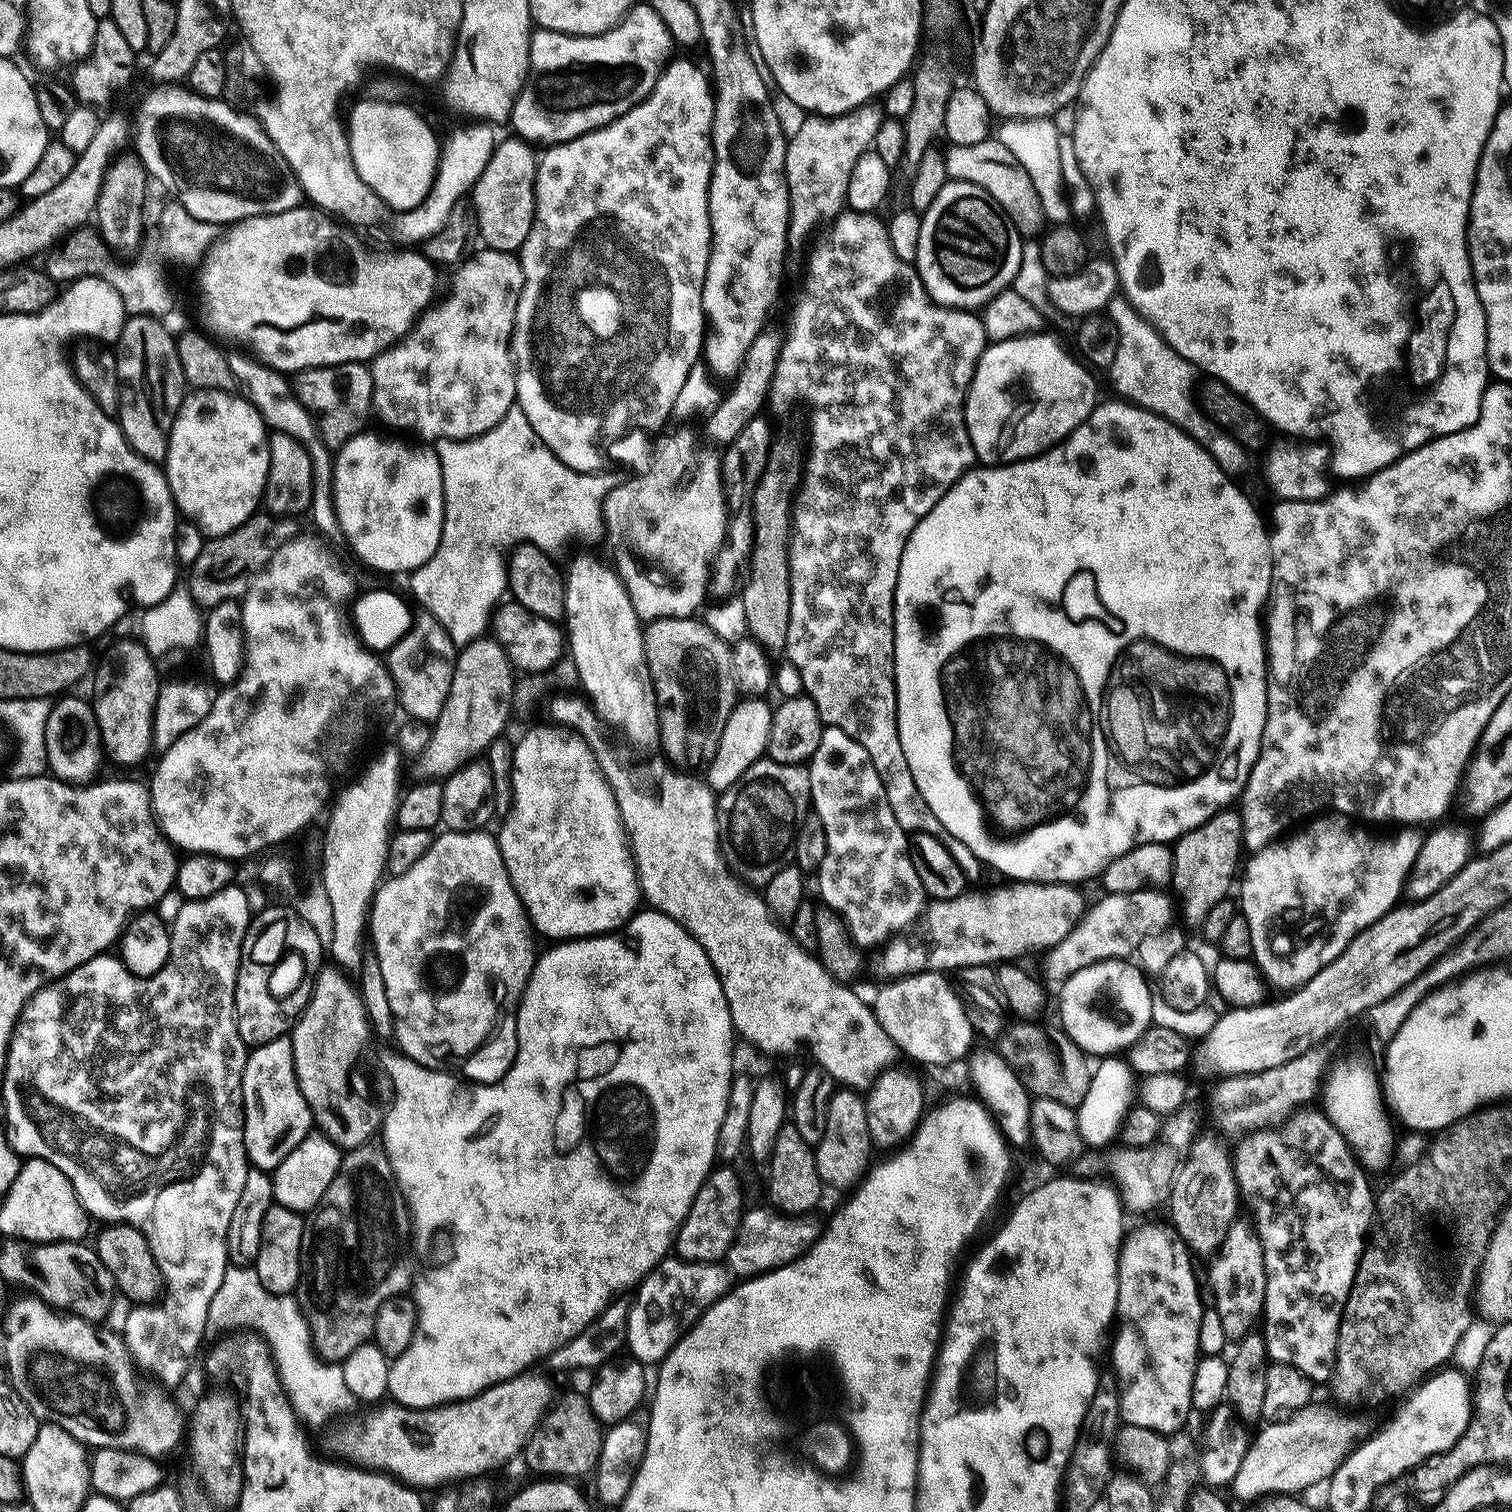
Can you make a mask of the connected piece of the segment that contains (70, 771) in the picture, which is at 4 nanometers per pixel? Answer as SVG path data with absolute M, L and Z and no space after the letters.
M64 694L52 704L46 718L46 758L47 771L67 784L87 784L97 779L96 771L102 761L100 728L96 725L96 715L91 703L77 694Z

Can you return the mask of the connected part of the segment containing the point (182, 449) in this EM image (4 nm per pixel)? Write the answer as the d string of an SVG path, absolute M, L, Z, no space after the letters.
M205 388L189 391L181 402L178 414L174 418L174 426L168 435L168 456L162 461L162 471L168 478L172 500L176 503L179 515L196 524L204 536L208 538L230 534L230 530L242 526L242 522L246 522L252 516L255 516L264 499L264 487L268 481L268 471L270 470L269 435L270 432L264 419L258 414L256 407L243 395L237 394L235 391L223 392L222 390L206 390Z

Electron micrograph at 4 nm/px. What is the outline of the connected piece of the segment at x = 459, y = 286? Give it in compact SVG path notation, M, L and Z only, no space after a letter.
M484 248L477 256L471 256L455 269L456 278L448 298L425 312L403 339L377 354L370 364L375 415L380 415L381 422L392 428L417 432L421 436L417 437L424 442L469 440L472 436L481 436L516 404L512 331L524 285L522 266L513 253L493 248Z

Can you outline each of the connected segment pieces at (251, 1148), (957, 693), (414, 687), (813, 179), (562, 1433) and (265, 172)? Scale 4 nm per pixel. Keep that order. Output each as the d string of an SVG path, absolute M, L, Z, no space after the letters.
M291 1035L274 1038L262 1046L251 1049L242 1074L244 1099L244 1145L248 1163L253 1168L271 1170L313 1131L312 1111L302 1098L294 1070Z
M1111 398L1111 399L1112 399L1112 400L1108 400L1108 401L1106 401L1106 402L1105 402L1105 404L1104 404L1104 401L1103 401L1103 402L1100 402L1100 403L1097 403L1097 405L1096 405L1096 409L1095 409L1095 410L1094 410L1094 411L1092 411L1092 412L1091 412L1091 414L1090 414L1090 415L1089 415L1089 416L1087 416L1087 417L1086 417L1086 419L1085 419L1085 420L1084 420L1084 421L1083 421L1083 422L1082 422L1082 423L1081 423L1081 424L1079 424L1079 425L1078 425L1078 427L1077 427L1077 428L1076 428L1076 429L1074 429L1074 431L1072 431L1072 433L1071 433L1071 434L1070 434L1070 435L1069 435L1069 436L1068 436L1068 437L1067 437L1067 438L1066 438L1066 439L1064 439L1064 440L1062 440L1062 441L1060 441L1060 443L1058 443L1058 444L1055 444L1055 445L1054 445L1054 446L1053 446L1053 447L1052 447L1052 448L1048 448L1048 449L1047 449L1047 450L1045 450L1045 452L1043 452L1043 454L1041 454L1041 455L1040 455L1040 456L1032 456L1032 457L1030 457L1030 458L1029 458L1029 459L1028 459L1028 460L1019 460L1019 461L1018 461L1018 462L1014 462L1014 463L1013 463L1013 464L997 464L997 465L995 465L995 466L973 466L973 467L971 467L971 468L969 468L969 469L968 469L968 471L967 471L967 472L965 472L965 473L964 473L964 476L963 476L963 478L961 478L961 480L959 480L959 481L958 481L958 482L954 482L954 486L950 486L950 490L949 490L949 491L948 491L948 493L946 493L946 494L945 494L945 495L944 495L944 497L942 497L942 498L941 498L941 500L940 500L940 501L938 501L938 502L937 502L937 503L936 503L936 505L935 505L935 506L934 506L934 507L932 507L932 509L931 509L931 510L930 510L930 514L926 514L926 515L925 515L925 516L924 516L924 517L923 517L923 518L921 518L921 520L920 520L920 521L919 521L919 522L918 522L918 526L914 526L914 530L913 530L913 531L912 531L912 532L911 532L911 533L910 533L910 535L909 535L909 536L908 536L908 541L907 541L907 542L906 542L906 546L905 546L905 547L904 547L904 549L903 549L903 550L902 550L902 566L898 566L898 582L897 582L897 583L896 583L896 597L895 597L895 598L894 598L894 674L895 674L895 675L896 675L896 717L897 717L897 718L898 718L898 738L902 738L902 754L906 754L906 766L910 766L910 774L911 774L911 775L912 775L912 777L913 777L913 778L914 778L914 786L918 786L918 794L922 794L922 798L926 798L926 806L930 806L930 810L931 810L931 811L932 811L932 813L933 813L933 814L934 814L934 818L938 818L938 822L942 822L942 826L946 826L946 830L950 830L950 834L954 834L954 838L958 838L958 842L966 842L966 846L970 846L970 850L971 850L971 851L972 851L972 852L973 852L973 854L974 854L974 855L975 855L975 856L977 856L977 858L979 858L979 860L980 860L980 863L981 863L981 865L984 865L984 866L987 866L987 867L988 867L988 864L989 864L989 866L990 866L990 867L992 867L992 868L993 868L993 870L994 870L994 871L996 871L996 872L1001 872L1001 874L1002 874L1002 875L1004 875L1004 876L1009 876L1009 878L1010 878L1010 879L1009 879L1009 881L1012 881L1012 882L1031 882L1031 883L1033 883L1033 884L1074 884L1074 885L1077 885L1077 886L1080 886L1080 885L1083 885L1083 883L1082 883L1082 882L1083 882L1083 880L1088 880L1088 879L1090 879L1090 878L1091 878L1091 876L1096 876L1096 877L1099 877L1099 876L1100 876L1100 875L1101 875L1101 873L1103 873L1103 871L1104 871L1104 868L1105 868L1105 866L1106 866L1106 865L1108 865L1108 864L1109 864L1109 863L1110 863L1110 862L1112 862L1112 861L1113 861L1113 860L1114 860L1114 858L1118 858L1118 857L1119 857L1119 856L1121 856L1121 855L1122 855L1122 854L1126 854L1126 850L1130 850L1130 849L1131 849L1131 848L1133 848L1133 847L1134 847L1134 846L1138 846L1138 845L1139 845L1139 844L1168 844L1168 843L1169 843L1169 842L1175 842L1175 841L1177 841L1177 840L1179 840L1179 839L1180 839L1180 837L1181 837L1181 836L1184 836L1184 835L1185 835L1185 834L1187 834L1187 832L1189 832L1189 831L1190 831L1190 830L1194 830L1194 829L1195 829L1195 828L1197 828L1197 827L1198 827L1198 826L1200 826L1200 825L1201 825L1201 824L1202 824L1202 822L1204 822L1204 821L1206 821L1206 820L1208 820L1208 819L1209 819L1209 817L1211 817L1211 816L1212 816L1212 815L1213 815L1213 814L1215 814L1215 813L1216 813L1216 812L1219 812L1219 811L1221 811L1221 809L1223 809L1223 808L1224 808L1224 807L1225 807L1225 806L1228 806L1228 805L1231 805L1231 804L1228 804L1228 803L1230 803L1230 802L1231 802L1231 800L1232 800L1232 803L1233 803L1233 801L1235 801L1235 800L1236 800L1236 799L1237 799L1237 797L1239 797L1239 795L1240 795L1240 793L1241 793L1241 792L1243 792L1243 791L1244 791L1244 787L1245 787L1245 786L1246 786L1246 782L1247 782L1247 781L1248 781L1248 779L1249 779L1249 778L1250 778L1250 770L1251 770L1251 769L1252 769L1252 767L1253 767L1253 766L1254 766L1254 762L1255 762L1255 761L1256 761L1256 760L1257 760L1257 758L1259 758L1259 756L1260 756L1260 739L1261 739L1261 738L1262 738L1262 730L1263 730L1263 729L1264 729L1264 727L1265 727L1265 726L1266 726L1266 714L1267 714L1267 713L1268 713L1268 654L1267 654L1267 651L1266 651L1266 628L1265 628L1265 625L1264 625L1264 624L1263 624L1263 623L1262 623L1262 613L1263 613L1263 612L1264 612L1264 611L1265 611L1265 608L1266 608L1266 605L1267 605L1267 604L1268 604L1268 603L1269 603L1269 600L1270 600L1270 593L1271 593L1271 591L1272 591L1272 555L1271 555L1271 554L1270 554L1270 542L1269 542L1269 541L1268 541L1268 537L1269 537L1269 535L1270 535L1270 528L1269 528L1269 525L1268 525L1268 524L1267 524L1267 523L1266 523L1266 520L1265 520L1265 517L1264 517L1264 520L1263 520L1263 518L1262 518L1262 517L1260 517L1260 512L1259 512L1259 510L1258 510L1258 509L1256 509L1256 508L1255 508L1255 506L1254 506L1254 505L1252 505L1252 500L1251 500L1251 498L1250 498L1250 497L1248 497L1248 496L1247 496L1247 494L1246 494L1246 493L1244 493L1244 492L1243 492L1243 490L1242 490L1242 489L1240 489L1240 488L1239 488L1239 486L1238 486L1238 485L1236 485L1236 484L1235 484L1235 483L1237 483L1237 481L1236 481L1236 480L1235 480L1235 479L1233 479L1233 477L1231 477L1231 476L1229 476L1229 475L1228 475L1228 474L1226 474L1226 473L1224 473L1224 472L1223 472L1223 471L1222 471L1222 469L1220 469L1220 468L1219 468L1219 466L1218 466L1218 462L1216 462L1216 461L1215 461L1215 459L1214 459L1214 458L1213 458L1213 457L1212 457L1212 456L1211 456L1211 455L1210 455L1210 453L1208 453L1208 451L1207 451L1207 449L1206 449L1206 448L1204 448L1204 447L1203 447L1203 446L1202 446L1202 445L1200 445L1200 444L1199 444L1199 442L1197 442L1197 441L1195 441L1195 440L1194 440L1194 438L1192 438L1192 437L1190 437L1190 436L1188 436L1188 435L1187 435L1187 434L1186 434L1186 433L1184 433L1184 432L1183 432L1183 430L1181 430L1181 429L1180 429L1180 428L1179 428L1179 427L1178 427L1178 426L1176 426L1176 425L1174 425L1174 424L1171 424L1171 422L1169 422L1169 421L1167 421L1167 420L1166 420L1166 418L1164 418L1164 417L1163 417L1163 416L1160 416L1160 415L1158 415L1158 413L1152 413L1152 412L1151 412L1151 411L1150 411L1150 410L1148 410L1148 409L1144 409L1144 408L1140 408L1140 407L1139 407L1139 406L1138 406L1138 405L1136 405L1136 404L1133 404L1133 403L1129 403L1129 402L1125 402L1125 401L1124 401L1124 400L1123 400L1123 399L1120 399L1120 398Z
M427 609L413 613L412 625L393 647L388 649L385 667L392 679L396 700L400 702L407 717L435 723L445 705L453 680L453 662L457 647Z
M869 102L842 114L841 116L817 116L808 114L805 120L796 128L796 133L787 137L786 162L784 163L784 178L788 187L788 239L804 240L819 224L827 225L836 219L846 208L846 186L850 186L850 174L854 171L854 162L862 158L862 154L869 151L875 142L875 135L886 117L881 105Z
M564 1392L551 1401L550 1407L541 1415L536 1428L524 1443L522 1460L540 1478L563 1478L575 1481L575 1476L595 1473L596 1463L602 1450L605 1425L594 1414L587 1395L581 1392Z
M168 86L157 96L148 98L144 102L144 106L140 110L140 118L134 122L134 152L140 157L140 161L144 163L144 168L153 181L156 180L169 192L171 199L180 203L194 216L202 222L217 224L219 226L231 226L237 220L245 220L246 218L254 218L255 216L265 216L266 214L278 214L282 210L290 210L291 208L301 207L302 196L298 191L295 183L280 180L276 181L276 164L278 165L277 157L274 155L272 139L264 131L261 121L256 120L252 116L247 116L246 113L236 113L232 108L233 105L224 98L213 98L210 96L199 96L191 90L187 90L182 86Z

